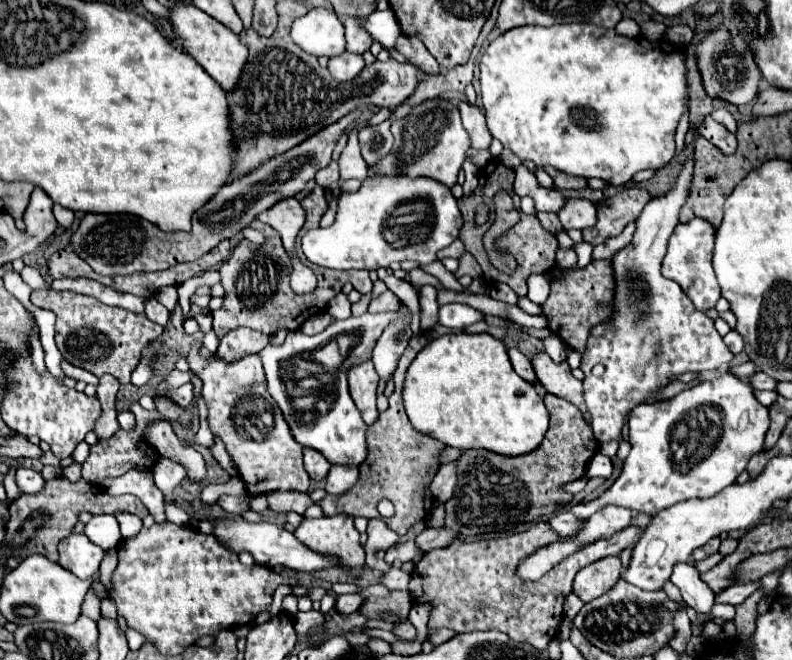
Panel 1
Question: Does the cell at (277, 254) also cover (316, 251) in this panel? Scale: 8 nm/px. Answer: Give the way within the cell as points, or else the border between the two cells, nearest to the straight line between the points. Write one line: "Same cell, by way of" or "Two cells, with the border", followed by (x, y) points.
Two cells, with the border (320, 226), (309, 229), (302, 236), (302, 250), (304, 250), (305, 257), (311, 263), (331, 269), (366, 269), (370, 271)

